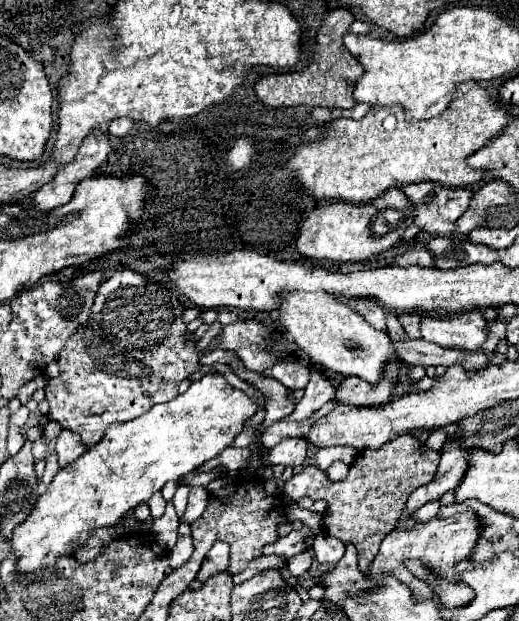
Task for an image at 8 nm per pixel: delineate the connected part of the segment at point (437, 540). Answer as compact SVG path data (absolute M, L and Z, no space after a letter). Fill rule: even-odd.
M466 510L462 514L454 514L450 518L432 518L428 522L418 522L414 520L412 516L404 518L398 522L398 526L382 540L380 544L380 552L378 556L374 558L372 566L370 566L370 572L368 572L368 578L372 580L382 580L386 576L394 576L398 578L400 582L404 582L412 592L414 596L420 600L420 598L432 598L432 592L430 588L426 586L426 582L410 576L408 568L404 566L402 560L406 558L414 558L414 560L422 560L426 562L440 578L444 580L458 580L458 574L454 570L454 566L462 560L466 560L472 552L474 552L474 546L480 538L480 530L482 530L482 524L478 520L478 516L474 514L474 510Z

